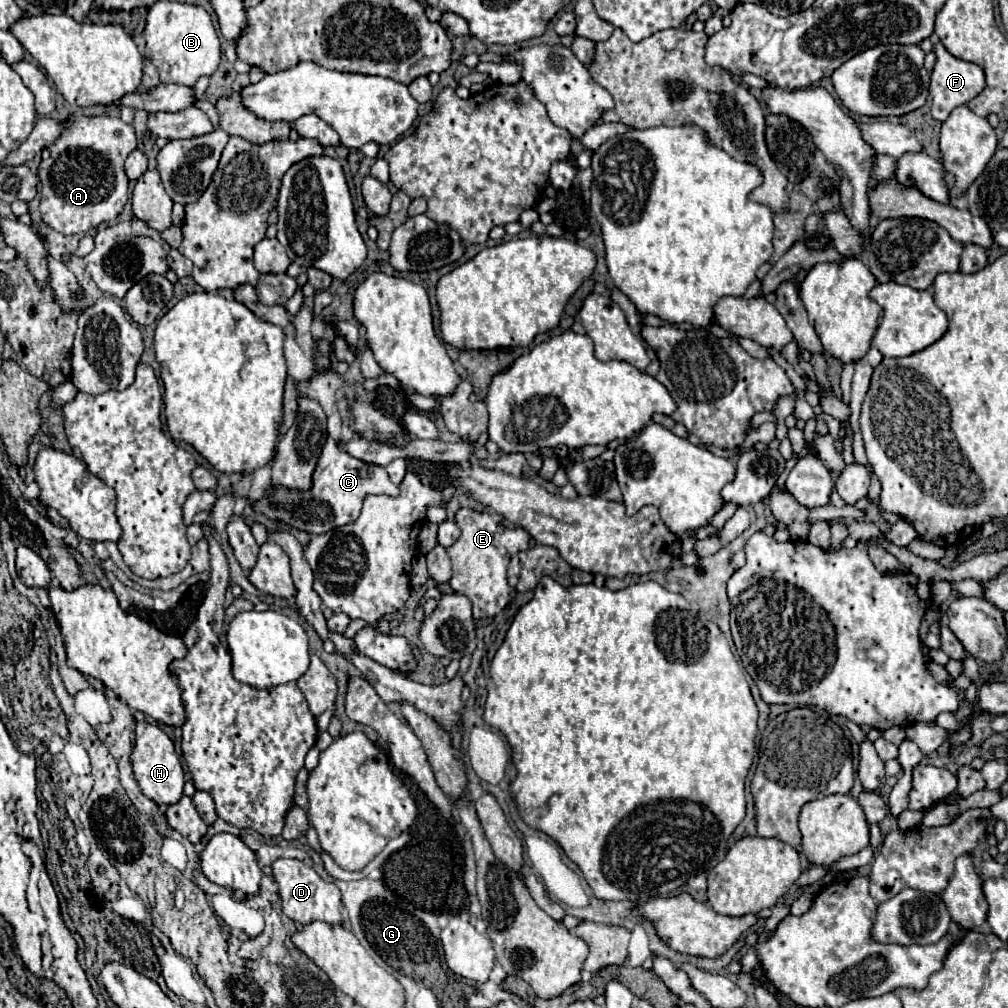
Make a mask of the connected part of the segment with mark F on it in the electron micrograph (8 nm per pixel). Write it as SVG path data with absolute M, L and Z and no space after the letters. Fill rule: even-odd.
M941 42L935 44L935 54L937 54L937 64L935 64L935 70L931 72L931 86L929 86L929 94L933 98L931 114L933 114L935 120L945 122L949 118L949 114L957 106L967 104L979 92L983 92L983 88L985 88L985 72L977 64L965 62L961 58L955 58L953 54L949 54Z

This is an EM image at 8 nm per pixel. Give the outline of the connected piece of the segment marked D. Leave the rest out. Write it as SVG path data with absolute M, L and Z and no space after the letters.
M275 860L273 862L273 876L279 884L279 896L283 904L283 914L291 918L299 926L307 926L315 920L323 920L327 924L343 924L347 914L341 904L341 892L335 882L325 882L311 866L299 860Z

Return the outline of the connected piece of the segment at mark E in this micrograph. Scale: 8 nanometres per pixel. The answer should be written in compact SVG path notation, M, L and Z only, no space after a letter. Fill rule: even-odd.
M461 508L455 514L455 522L461 528L461 538L447 548L447 554L453 564L453 576L449 586L453 592L463 594L473 604L475 618L497 616L515 596L515 590L507 582L507 564L509 557L529 549L530 535L522 528L509 529L499 524L499 516L493 512L477 512Z

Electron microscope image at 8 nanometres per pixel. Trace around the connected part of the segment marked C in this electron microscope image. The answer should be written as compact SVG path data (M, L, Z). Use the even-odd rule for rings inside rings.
M327 440L317 460L317 468L313 472L313 488L309 492L291 492L287 488L269 488L267 498L255 504L255 512L263 512L267 518L285 522L287 526L295 526L297 530L311 534L325 534L337 526L353 524L359 518L363 508L363 500L369 494L385 494L399 496L399 486L395 486L385 472L385 468L361 462L349 456L339 448L335 440Z

